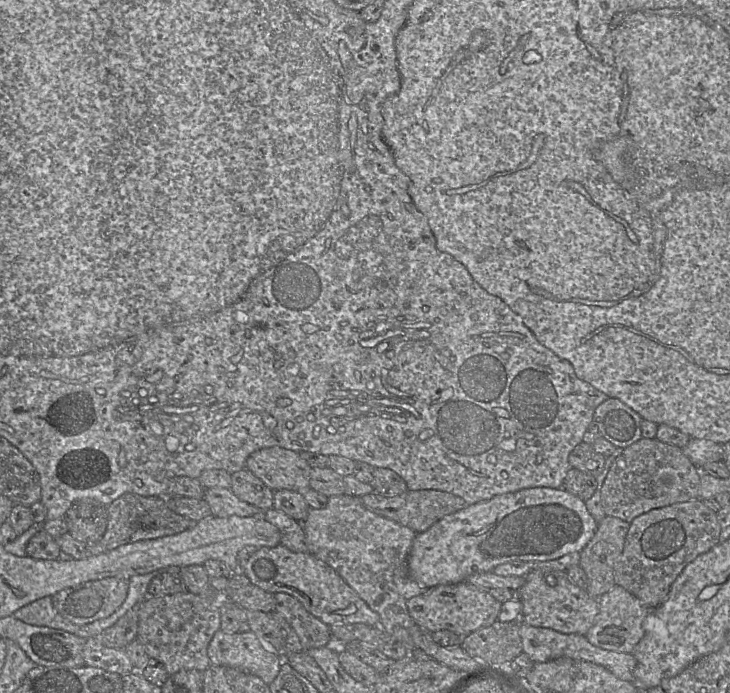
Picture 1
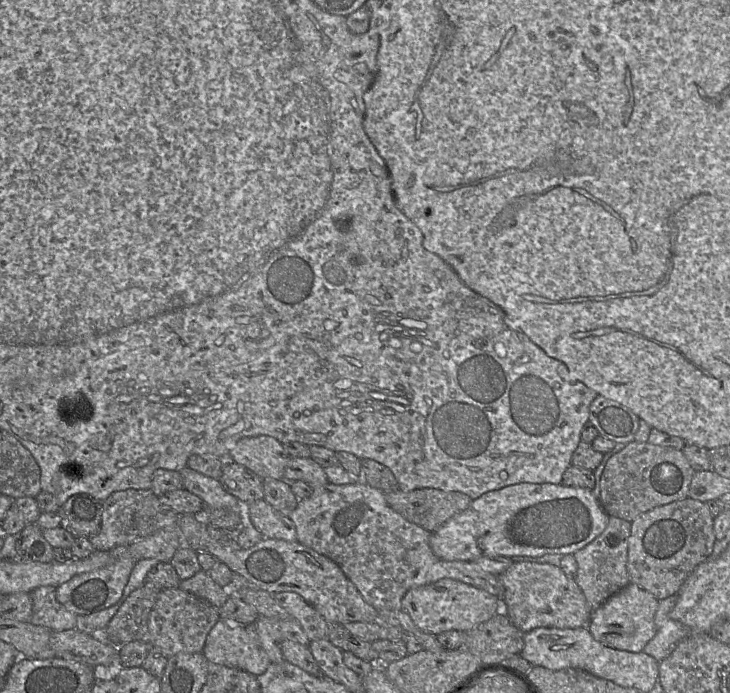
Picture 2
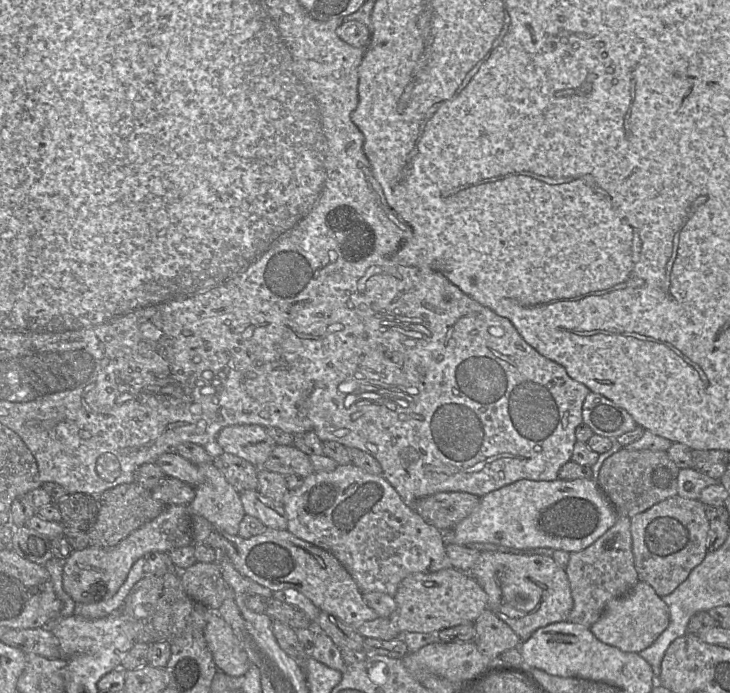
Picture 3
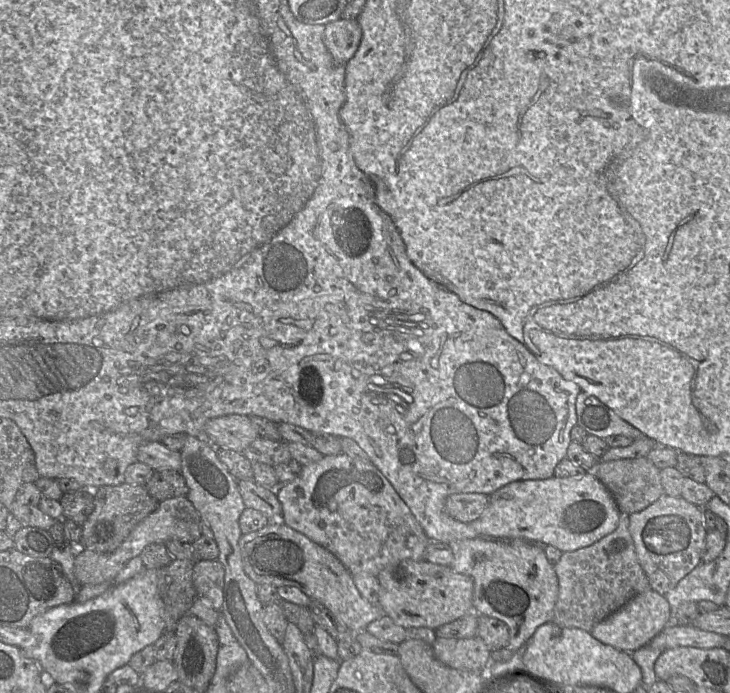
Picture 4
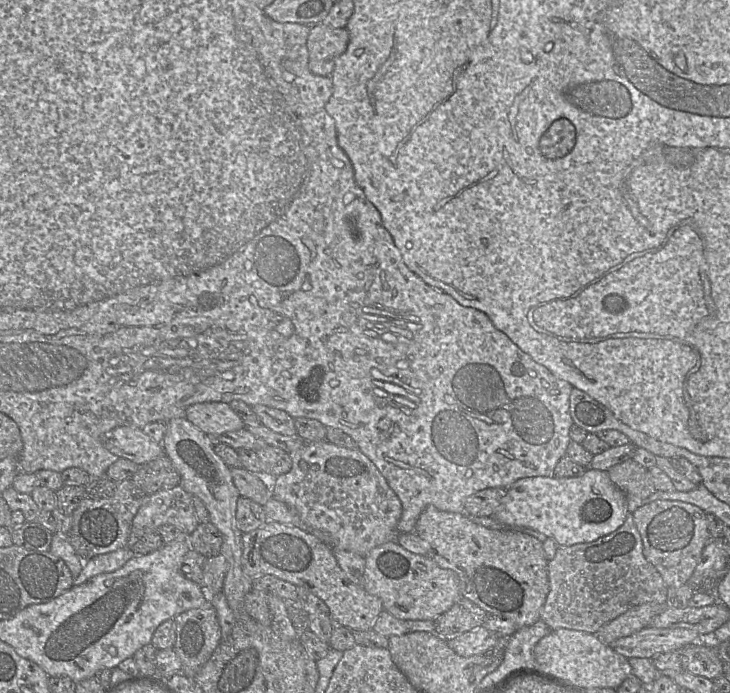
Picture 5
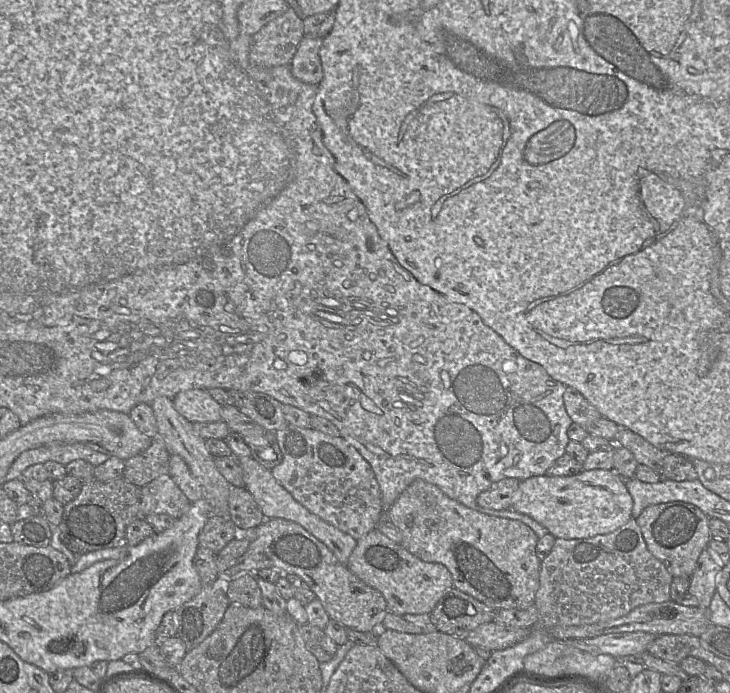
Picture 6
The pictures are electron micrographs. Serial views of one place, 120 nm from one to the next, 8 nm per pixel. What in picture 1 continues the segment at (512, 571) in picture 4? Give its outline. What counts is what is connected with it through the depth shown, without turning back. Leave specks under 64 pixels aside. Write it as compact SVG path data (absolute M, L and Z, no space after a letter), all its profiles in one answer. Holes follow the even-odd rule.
M532 569L524 578L518 599L522 604L520 621L534 627L550 628L564 634L586 635L599 612L598 599L591 597L586 589L573 583L566 571L553 570L554 586L546 582L545 575L551 569Z

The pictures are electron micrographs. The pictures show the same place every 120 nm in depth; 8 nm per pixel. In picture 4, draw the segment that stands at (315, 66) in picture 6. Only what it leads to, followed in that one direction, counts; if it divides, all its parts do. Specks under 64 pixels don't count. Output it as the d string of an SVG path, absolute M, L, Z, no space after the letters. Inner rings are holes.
M338 19L325 25L324 43L336 63L346 64L356 53L362 29L355 19Z

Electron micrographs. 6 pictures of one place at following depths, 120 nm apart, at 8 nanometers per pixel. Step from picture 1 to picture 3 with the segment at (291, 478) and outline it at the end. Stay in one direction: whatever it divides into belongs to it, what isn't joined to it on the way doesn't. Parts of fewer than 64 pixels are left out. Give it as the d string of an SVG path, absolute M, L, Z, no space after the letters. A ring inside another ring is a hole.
M237 424L226 426L221 429L216 437L216 452L223 451L236 455L256 468L264 468L263 465L269 458L276 443L268 436L263 426L259 424Z

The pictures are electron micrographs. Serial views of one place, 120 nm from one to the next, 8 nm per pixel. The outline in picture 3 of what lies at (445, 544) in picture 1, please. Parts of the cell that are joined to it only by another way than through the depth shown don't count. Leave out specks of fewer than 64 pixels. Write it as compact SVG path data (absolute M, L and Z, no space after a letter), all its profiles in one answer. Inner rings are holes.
M521 479L480 498L477 508L446 536L447 543L461 546L490 543L515 549L552 548L571 553L594 543L617 518L612 504L591 479Z

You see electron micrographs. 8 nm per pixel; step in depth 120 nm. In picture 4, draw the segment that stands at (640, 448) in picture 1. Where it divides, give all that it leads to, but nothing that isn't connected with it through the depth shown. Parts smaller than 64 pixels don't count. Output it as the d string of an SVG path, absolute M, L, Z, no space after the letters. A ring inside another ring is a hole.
M647 457L601 461L597 464L595 475L611 493L620 513L630 515L639 512L664 495L660 469Z

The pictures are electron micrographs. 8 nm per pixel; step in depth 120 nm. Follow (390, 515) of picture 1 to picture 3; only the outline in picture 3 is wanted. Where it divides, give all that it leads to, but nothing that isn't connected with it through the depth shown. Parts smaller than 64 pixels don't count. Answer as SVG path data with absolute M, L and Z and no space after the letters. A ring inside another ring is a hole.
M440 492L416 500L409 506L427 523L449 532L479 505L480 498L468 492Z

